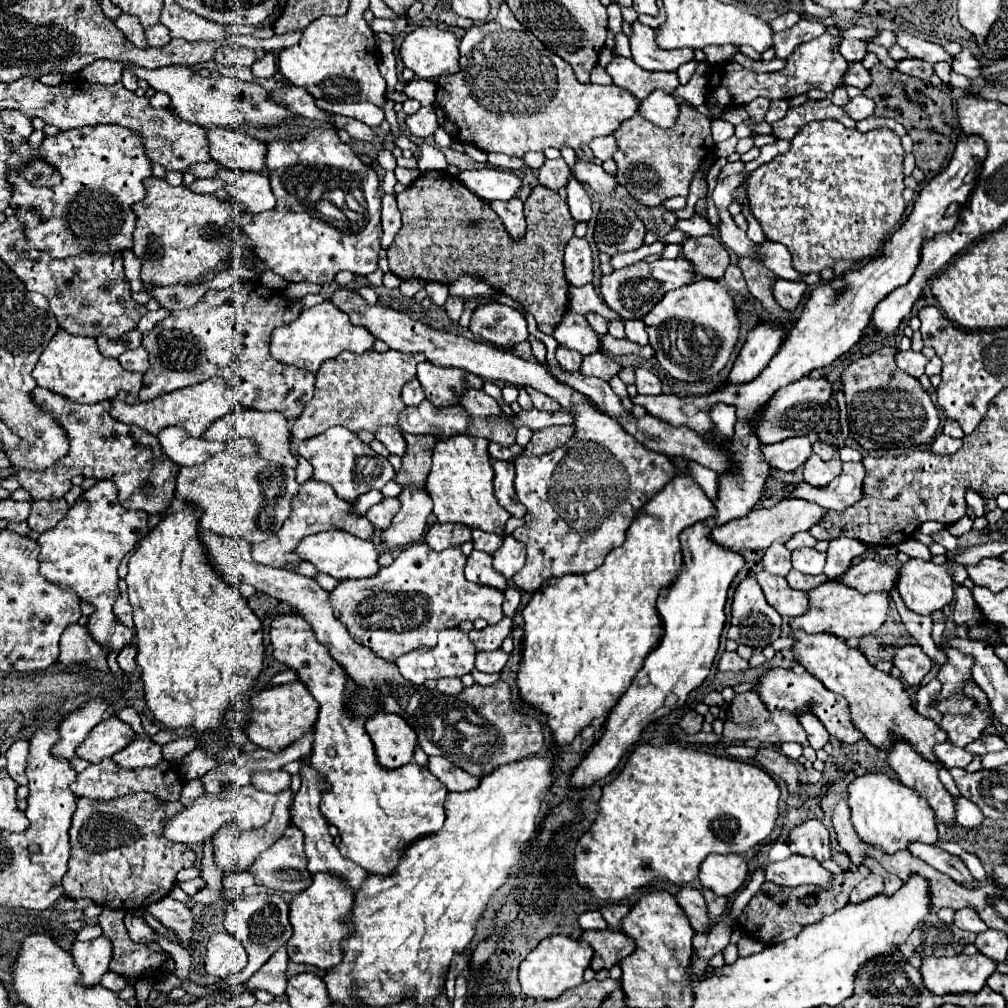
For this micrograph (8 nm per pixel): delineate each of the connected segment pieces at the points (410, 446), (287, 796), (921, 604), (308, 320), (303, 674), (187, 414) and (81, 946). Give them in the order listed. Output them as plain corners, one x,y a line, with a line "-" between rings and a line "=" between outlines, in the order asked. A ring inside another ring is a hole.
405,434
405,442
407,442
407,450
403,460
401,470
397,472
395,480
401,486
415,486
421,488
425,486
429,468
431,468
431,450
437,442
435,436
431,434
=
287,788
285,792
279,792
277,794
277,804
275,804
273,816
271,816
269,824
265,824
265,828
255,828
253,832
237,832
237,824
225,824
225,828
221,832
217,832
217,836
213,838
213,854
215,854
217,866
221,868
223,874
231,874
235,870
237,872
247,870
261,852
265,852
277,838
283,836
283,830
291,822
291,814
289,814
291,800
293,800
291,788
=
909,560
899,568
897,590
905,606
921,616
929,616
935,610
953,600
953,572
947,564
933,564
925,560
=
323,302
319,306
303,310
297,320
279,326
273,332
271,356
283,364
291,364
291,366
303,368
307,372
317,372
325,360
337,358
345,350
361,354
361,352
373,348
373,342
375,342
375,338
371,336
371,332
367,328
351,324
349,316
339,312
339,308
335,308
331,302
=
283,614
273,620
271,644
275,660
293,668
311,696
319,702
311,764
331,786
331,790
321,796
321,814
329,824
339,828
341,856
353,860
371,874
389,876
409,844
443,828
447,788
425,766
415,762
395,770
379,766
373,744
365,732
365,720
353,718
345,708
343,690
349,676
331,660
329,650
317,642
313,630
299,614
-
329,748
335,750
335,756
329,756
=
205,380
169,394
163,394
159,398
153,398
149,402
135,402
135,404
127,404
125,402
125,392
119,392
113,400
111,400
111,416
123,424
135,424
141,430
155,434
161,432
161,428
167,426
181,426
183,430
187,430
191,436
201,438
203,432
209,428
209,424
213,424
215,420
219,420
221,416
229,414
231,410
241,410
245,406
237,406
237,390
227,386
225,382
215,382
213,380
=
99,936
91,942
75,942
71,948
75,966
79,968
81,986
97,986
101,976
109,970
111,962
111,944
105,936

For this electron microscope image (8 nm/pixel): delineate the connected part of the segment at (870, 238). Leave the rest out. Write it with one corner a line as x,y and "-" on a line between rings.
835,120
813,122
797,132
789,152
779,154
749,174
749,208
761,224
765,238
789,248
797,272
821,272
823,268
831,268
837,260
871,258
905,212
905,200
901,196
905,188
903,158
905,152
899,136
891,130
859,132

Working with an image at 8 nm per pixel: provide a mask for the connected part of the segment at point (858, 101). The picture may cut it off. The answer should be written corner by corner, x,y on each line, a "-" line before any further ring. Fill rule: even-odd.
859,94
857,98
853,98
847,106
843,106
843,110
853,118
853,120
865,120
865,118
869,118
871,114
873,114
873,110
875,110
875,102
873,100
869,100
867,96
863,96
863,94

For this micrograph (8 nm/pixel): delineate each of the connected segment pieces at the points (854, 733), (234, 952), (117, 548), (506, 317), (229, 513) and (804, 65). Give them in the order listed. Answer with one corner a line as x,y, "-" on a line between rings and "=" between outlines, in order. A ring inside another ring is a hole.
775,668
771,672
767,672
759,682
757,682
757,688
755,688
763,702
767,704
769,710
789,710
793,714
797,712
813,712
821,724
827,728
827,732
837,738
839,742
847,742
847,744
853,744
857,740
863,738
863,734
851,724
849,720
849,706
847,706
847,700
843,696
837,696
835,692
829,692
821,680
817,680
813,674
809,672
803,672
803,674
795,674
793,670
783,670
783,668
=
229,932
213,934
207,944
205,956
205,970
211,976
225,978
229,974
241,972
247,964
247,952
=
99,480
91,490
83,492
77,504
65,514
65,518
49,532
39,536
39,572
49,582
63,588
73,588
81,600
95,606
89,618
91,636
107,650
121,650
133,640
133,630
121,626
113,614
113,604
119,596
115,570
123,556
133,550
133,546
147,534
147,514
141,510
127,510
117,502
117,488
109,480
=
497,302
477,306
471,316
469,330
477,340
493,346
515,346
529,336
525,316
=
233,438
229,440
229,448
217,452
205,464
179,470
175,498
203,508
201,528
255,544
267,540
281,528
289,518
291,500
297,492
299,484
291,468
261,460
253,440
=
821,34
819,38
811,42
803,42
795,48
795,52
787,58
787,66
773,74
757,74
753,70
743,68
735,62
717,64
709,70
709,92
707,92
707,106
719,118
725,108
729,106
743,106
759,96
775,100
775,98
793,98
799,94
807,94
813,88
819,88
827,94
835,90
835,84
841,80
841,76
847,72
849,64
847,60
837,52
837,46
841,44
841,38
835,34

